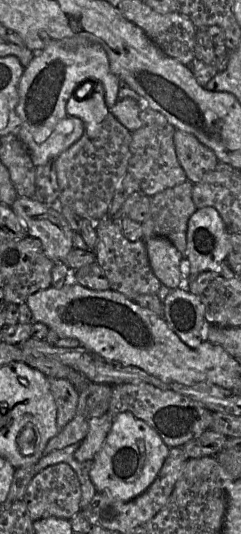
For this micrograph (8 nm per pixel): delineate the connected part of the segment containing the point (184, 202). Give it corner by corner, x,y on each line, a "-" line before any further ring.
186,181
150,197
150,215
142,224
144,238
166,238
184,258
188,221
198,209
192,200
193,185

